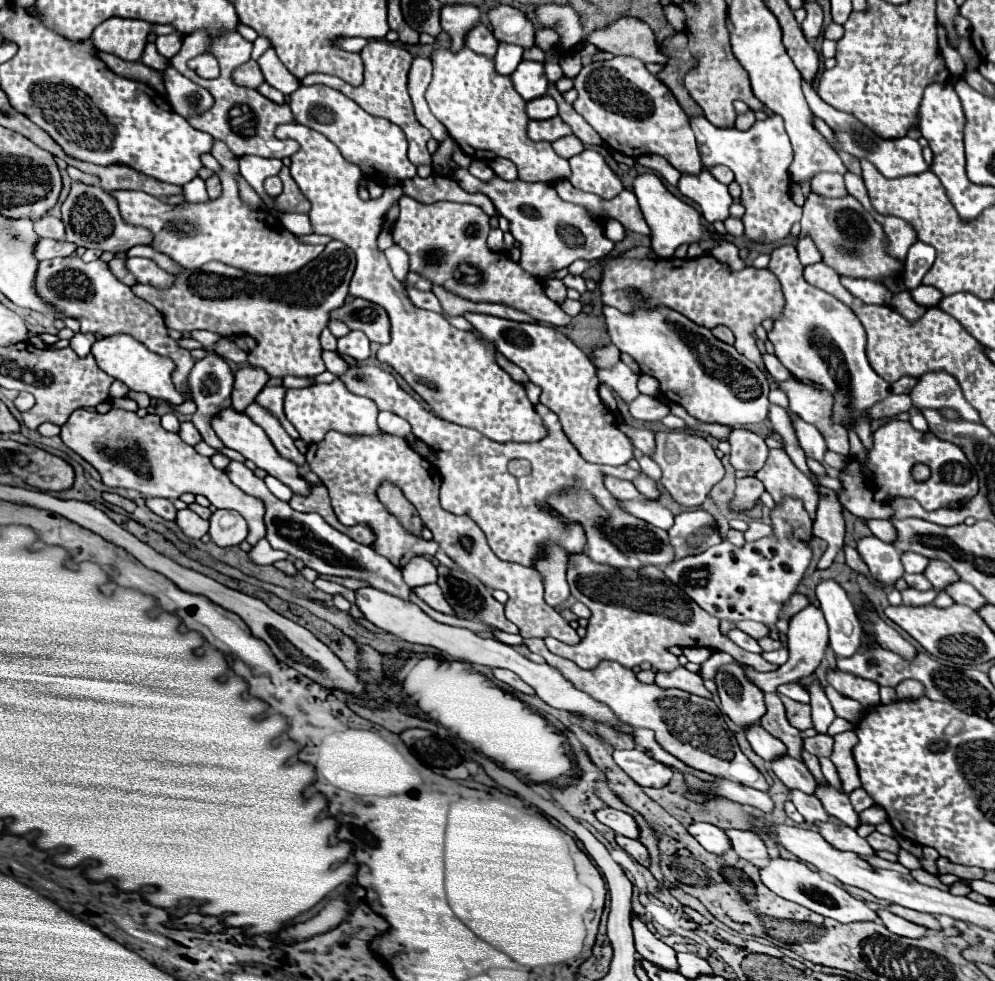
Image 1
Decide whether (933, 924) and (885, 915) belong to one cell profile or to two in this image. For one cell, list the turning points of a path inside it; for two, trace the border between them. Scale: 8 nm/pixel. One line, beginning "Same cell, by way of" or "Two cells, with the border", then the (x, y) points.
Two cells, with the border (886, 907), (892, 914), (901, 916), (904, 920), (909, 920), (914, 922), (914, 924), (925, 926), (929, 931)

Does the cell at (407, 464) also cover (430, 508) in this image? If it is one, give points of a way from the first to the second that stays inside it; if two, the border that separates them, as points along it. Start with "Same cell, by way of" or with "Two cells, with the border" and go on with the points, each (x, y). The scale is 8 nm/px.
Same cell, by way of (419, 483)

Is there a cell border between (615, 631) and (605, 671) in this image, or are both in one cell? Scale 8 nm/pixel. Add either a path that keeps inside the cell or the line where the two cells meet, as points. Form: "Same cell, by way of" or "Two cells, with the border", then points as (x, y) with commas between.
Two cells, with the border (544, 639), (546, 646), (554, 654), (575, 662), (580, 668), (591, 670), (604, 660), (613, 660), (632, 669)

